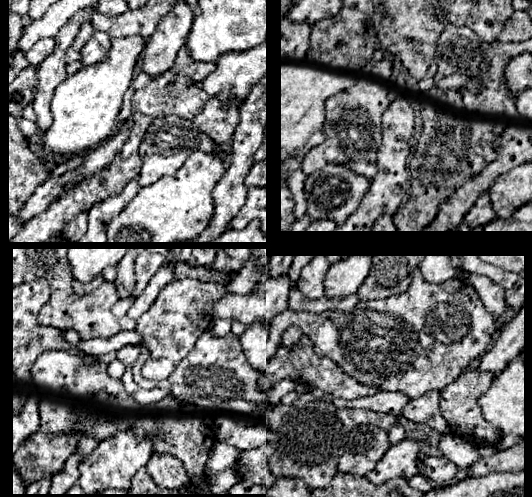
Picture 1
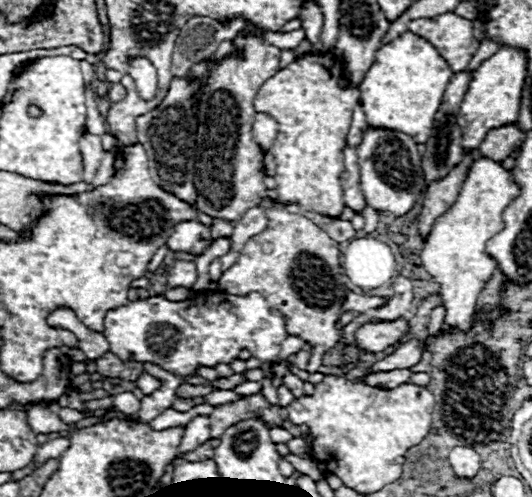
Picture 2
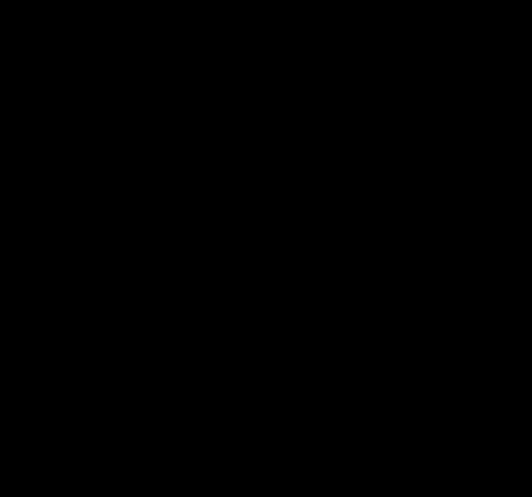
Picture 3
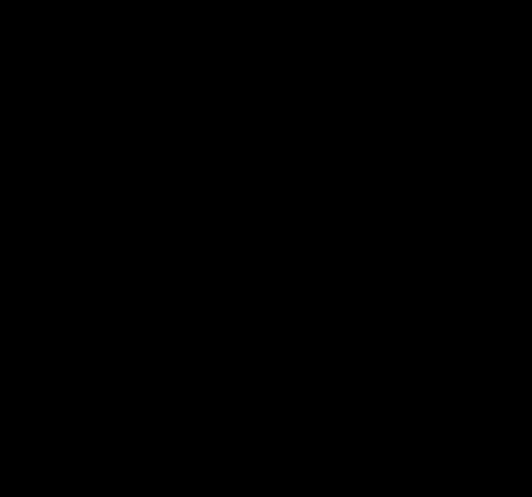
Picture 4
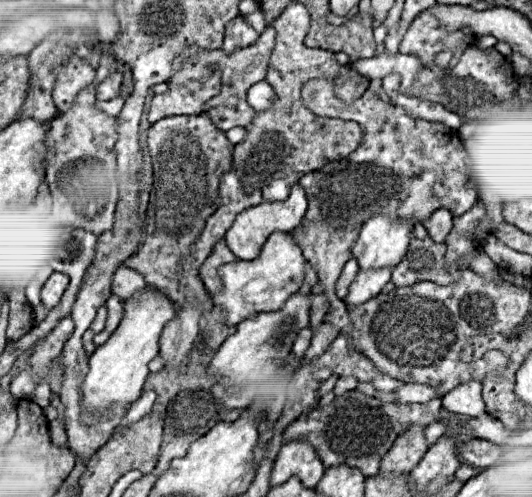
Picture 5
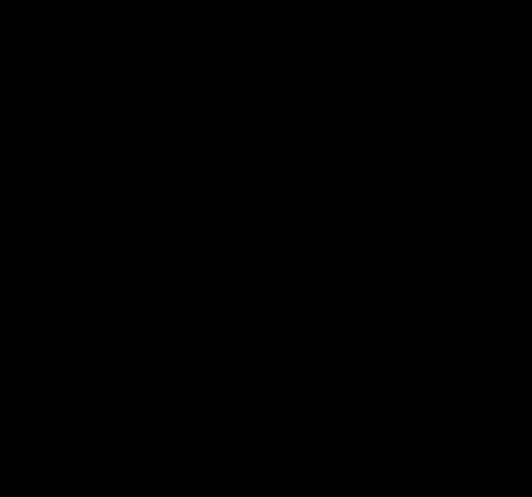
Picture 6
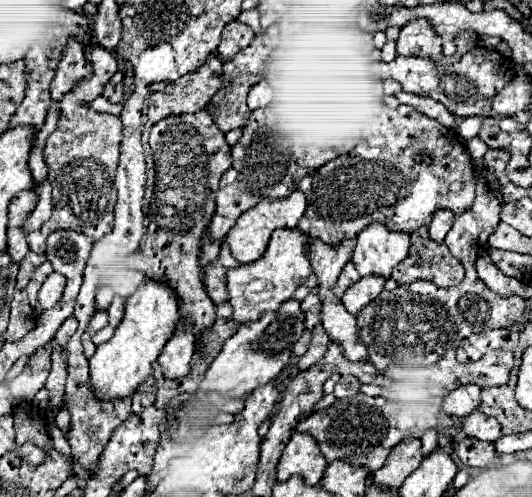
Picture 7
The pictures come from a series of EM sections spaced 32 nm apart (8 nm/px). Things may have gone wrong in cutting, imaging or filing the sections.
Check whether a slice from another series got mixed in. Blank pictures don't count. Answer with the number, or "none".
2

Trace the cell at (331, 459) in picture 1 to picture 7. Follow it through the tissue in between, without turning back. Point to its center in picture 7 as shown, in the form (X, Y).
(361, 430)

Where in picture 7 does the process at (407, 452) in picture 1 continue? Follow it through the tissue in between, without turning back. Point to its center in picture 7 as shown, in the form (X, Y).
(435, 474)

